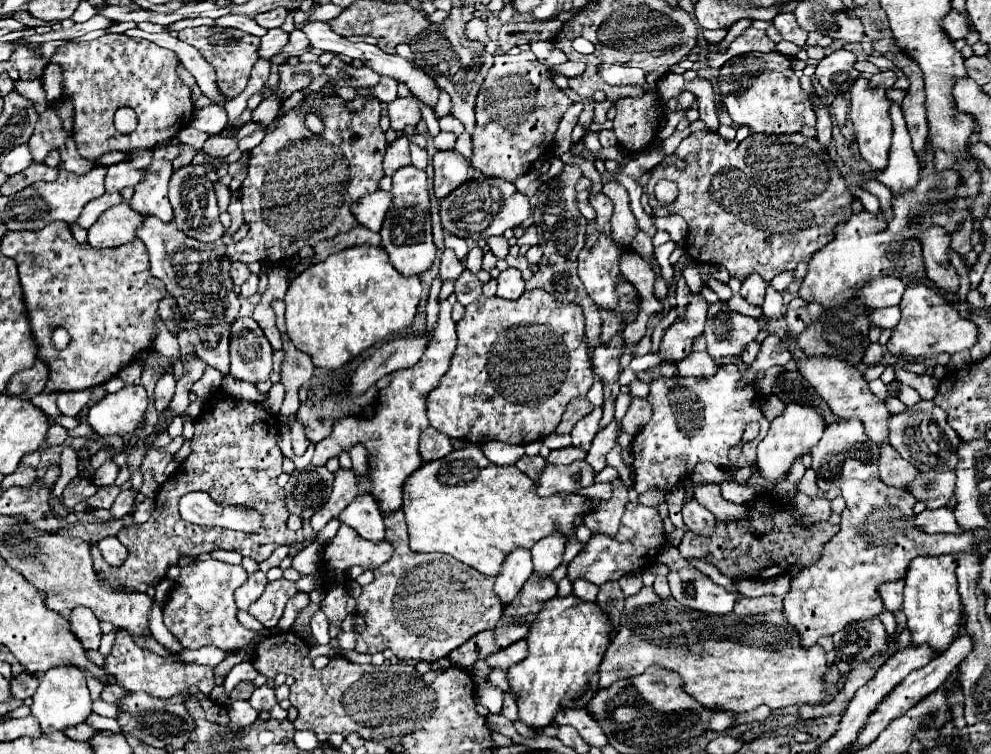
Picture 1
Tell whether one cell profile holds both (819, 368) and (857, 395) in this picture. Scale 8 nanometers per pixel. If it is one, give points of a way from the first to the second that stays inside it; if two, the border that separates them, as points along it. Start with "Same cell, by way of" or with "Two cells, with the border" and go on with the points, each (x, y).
Same cell, by way of (839, 379)

